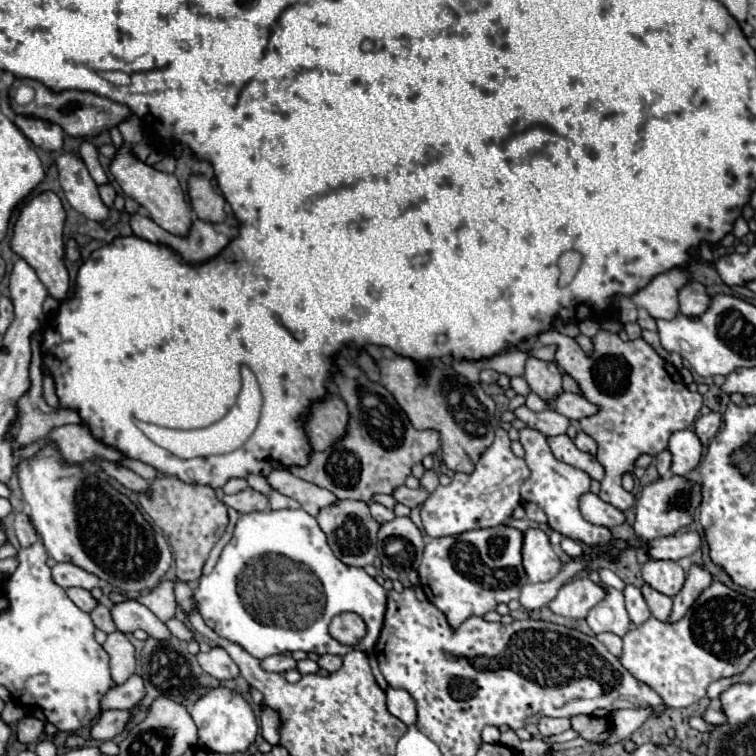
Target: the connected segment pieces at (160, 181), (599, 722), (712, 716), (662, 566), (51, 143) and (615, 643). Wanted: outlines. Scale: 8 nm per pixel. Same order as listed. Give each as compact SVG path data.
M120 148L109 166L110 172L114 174L114 180L118 182L123 195L136 200L140 206L144 206L150 214L150 218L160 224L166 232L172 232L174 236L188 236L188 228L192 226L190 206L184 198L184 192L180 188L180 182L174 174L166 174L160 170L154 170L152 166L136 160L128 148Z
M572 716L572 730L578 732L578 736L584 736L584 740L588 742L604 742L606 738L610 738L612 734L612 726L608 718L596 718L596 716Z
M710 702L710 706L704 710L702 718L704 718L704 722L708 722L708 724L722 724L722 722L726 720L724 712L722 712L720 706L714 704L714 702Z
M648 560L642 564L642 578L646 584L650 584L654 590L676 596L676 592L684 584L684 570L674 560Z
M16 116L14 122L22 134L36 146L48 152L58 152L64 144L64 132L58 124L50 124L44 120L34 120L34 118L26 118L26 116Z
M602 632L596 636L614 656L620 656L622 654L622 638L616 636L616 634L610 634L610 632Z

